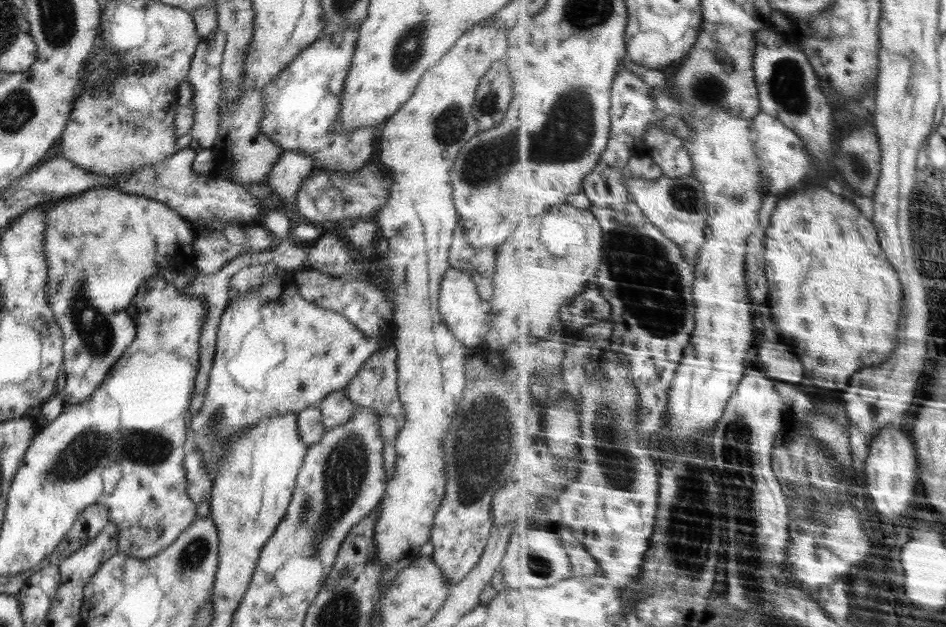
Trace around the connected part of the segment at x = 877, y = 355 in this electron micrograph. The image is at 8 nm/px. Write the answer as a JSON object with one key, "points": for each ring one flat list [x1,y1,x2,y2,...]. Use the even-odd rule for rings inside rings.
{"points":[[824,186,790,193,778,202,773,212,764,240,770,304,784,342,804,360,810,380,820,388,846,390,854,374,870,366,882,366,899,348,905,288,899,270,888,258,879,231,858,206]]}

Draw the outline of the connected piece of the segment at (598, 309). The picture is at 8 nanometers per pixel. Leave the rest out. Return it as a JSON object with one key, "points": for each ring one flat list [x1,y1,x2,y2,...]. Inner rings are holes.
{"points":[[600,285,588,287,584,294,576,298,576,302,570,308,564,308,564,322,568,322,573,328,592,326,600,322,612,320,614,311,612,304,602,296]]}

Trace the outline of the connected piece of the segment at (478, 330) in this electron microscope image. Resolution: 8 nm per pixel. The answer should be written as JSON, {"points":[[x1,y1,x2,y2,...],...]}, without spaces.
{"points":[[450,267,443,276,437,309,444,324,452,331,454,338,466,348,481,346,491,329,493,314,490,301,482,300,479,297,479,292,471,276,462,270]]}

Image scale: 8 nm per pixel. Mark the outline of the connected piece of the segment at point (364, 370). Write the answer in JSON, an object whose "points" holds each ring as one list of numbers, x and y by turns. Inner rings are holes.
{"points":[[390,347,370,356,357,375,345,386,345,395,355,406,367,406,376,414,393,416,403,424,404,411,398,396,397,354,396,348]]}

